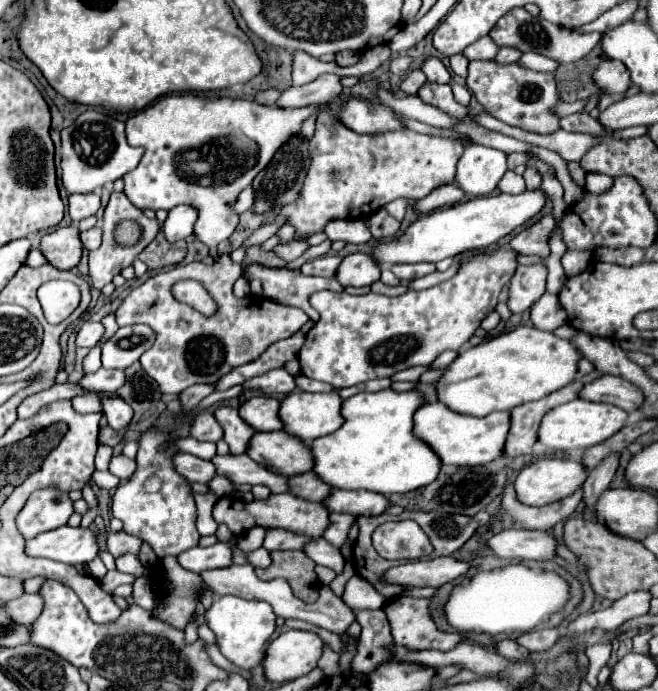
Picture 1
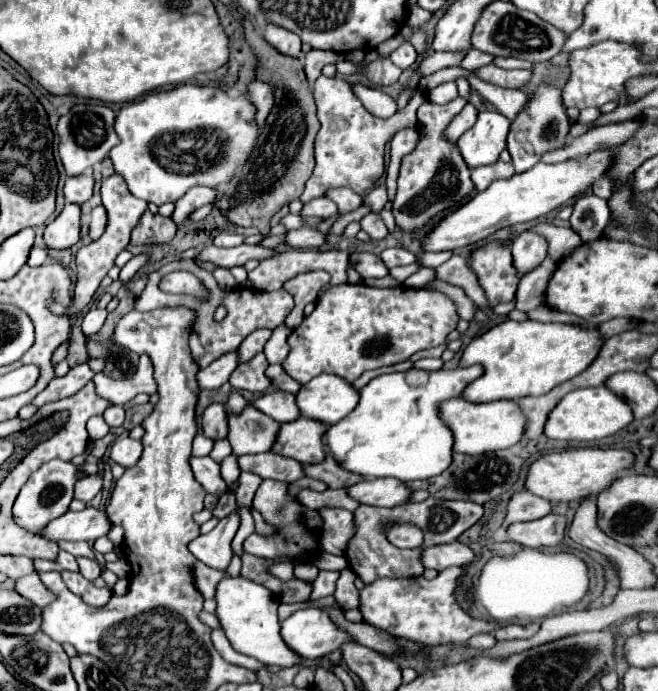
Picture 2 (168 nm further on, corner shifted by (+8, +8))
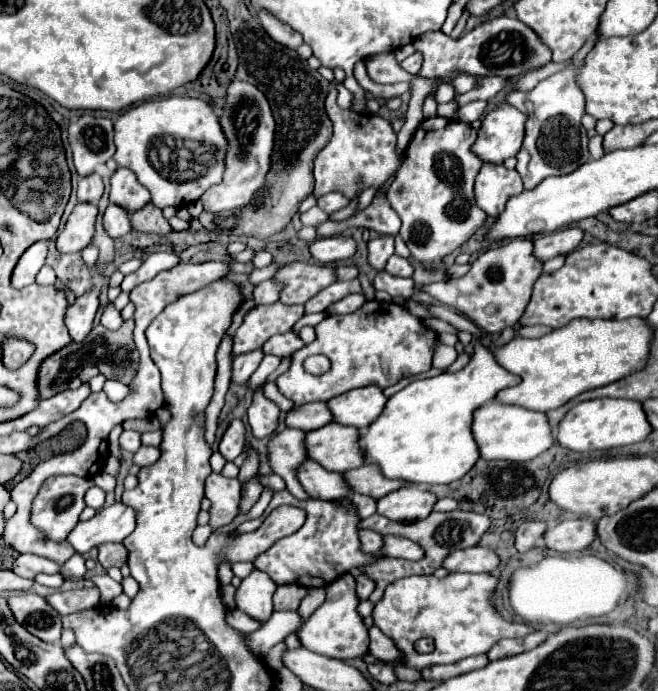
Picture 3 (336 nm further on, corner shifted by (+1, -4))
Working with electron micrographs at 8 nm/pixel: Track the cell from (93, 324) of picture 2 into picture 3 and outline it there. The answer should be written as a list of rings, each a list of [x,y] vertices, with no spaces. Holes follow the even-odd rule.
[[[107,304],[105,310],[103,310],[103,316],[101,316],[101,324],[109,330],[117,330],[123,322],[121,322],[121,314],[119,310],[113,306],[113,304]]]

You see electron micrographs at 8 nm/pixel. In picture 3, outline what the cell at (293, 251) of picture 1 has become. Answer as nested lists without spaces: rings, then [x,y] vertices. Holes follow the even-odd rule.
[[[335,236],[335,238],[323,238],[317,240],[311,246],[311,254],[321,264],[333,264],[337,260],[347,260],[355,254],[357,242],[351,236]]]

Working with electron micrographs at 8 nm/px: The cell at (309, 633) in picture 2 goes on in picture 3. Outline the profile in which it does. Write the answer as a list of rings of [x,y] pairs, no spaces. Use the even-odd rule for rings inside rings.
[[[345,574],[339,580],[327,584],[325,602],[305,620],[305,624],[299,630],[301,644],[311,652],[339,660],[351,660],[363,656],[369,646],[369,634],[367,626],[363,624],[363,618],[357,612],[357,606],[359,598],[355,592],[355,578],[351,574]]]

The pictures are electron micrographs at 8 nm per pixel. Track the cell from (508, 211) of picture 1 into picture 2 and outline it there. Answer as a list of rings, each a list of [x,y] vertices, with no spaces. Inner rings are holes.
[[[592,152],[580,160],[566,160],[560,164],[542,164],[538,162],[534,168],[522,174],[514,174],[508,180],[492,182],[484,192],[476,192],[464,206],[456,208],[448,216],[444,216],[430,232],[422,236],[424,252],[442,252],[442,250],[458,250],[480,240],[486,240],[490,234],[504,226],[512,226],[518,222],[530,222],[538,216],[552,212],[558,206],[564,206],[574,196],[584,194],[598,178],[606,174],[610,164],[610,152]]]

